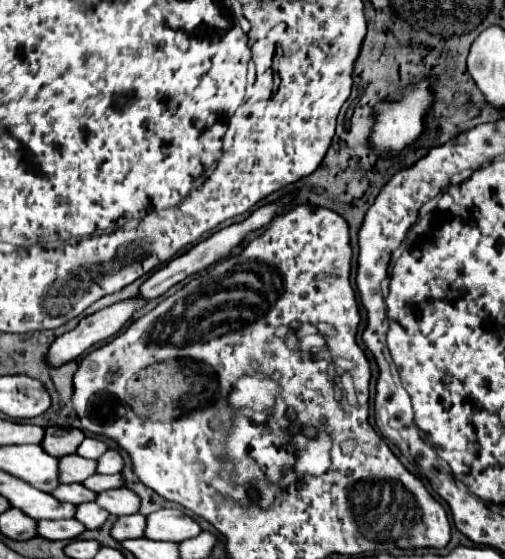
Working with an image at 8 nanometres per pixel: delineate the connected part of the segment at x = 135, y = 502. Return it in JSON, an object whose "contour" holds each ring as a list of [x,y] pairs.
{"contour":[[[125,486],[101,492],[95,502],[99,506],[103,506],[109,514],[115,514],[115,516],[135,514],[135,512],[139,512],[139,506],[141,506],[141,498],[133,490],[129,490]]]}

